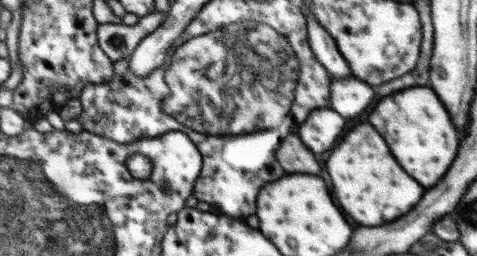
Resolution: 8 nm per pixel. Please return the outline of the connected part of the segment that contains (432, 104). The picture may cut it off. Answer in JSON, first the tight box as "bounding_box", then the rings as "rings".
{"bounding_box":[369,86,460,187],"rings":[[[415,86],[411,91],[403,88],[403,91],[381,99],[369,113],[369,121],[377,131],[381,131],[399,165],[423,187],[439,183],[457,157],[460,146],[457,130],[433,88]]]}

